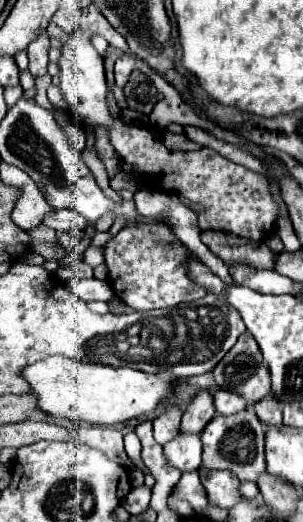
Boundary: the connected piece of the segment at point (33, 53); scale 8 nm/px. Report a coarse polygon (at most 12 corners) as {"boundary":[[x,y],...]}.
{"boundary":[[43,29],[27,47],[33,77],[47,73],[49,35]]}

